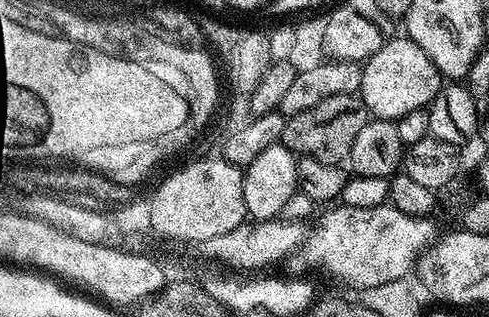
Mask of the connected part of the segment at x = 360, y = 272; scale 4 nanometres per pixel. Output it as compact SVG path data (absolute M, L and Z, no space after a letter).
M334 204L322 219L319 217L307 233L305 242L298 247L293 255L292 263L298 270L319 270L346 286L351 286L355 292L368 288L376 288L380 284L388 284L388 280L400 280L407 277L415 269L416 261L422 251L435 241L433 221L424 218L413 218L397 210L393 204L377 206L376 208L352 208Z

